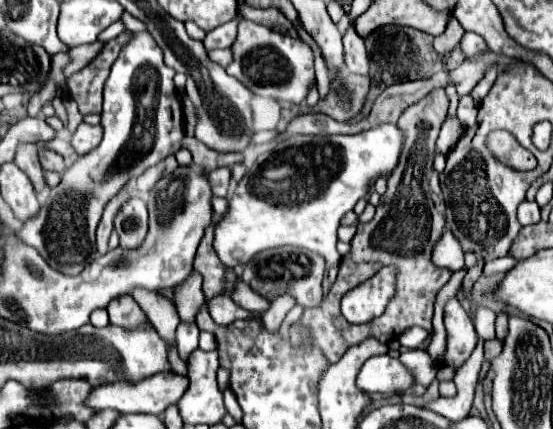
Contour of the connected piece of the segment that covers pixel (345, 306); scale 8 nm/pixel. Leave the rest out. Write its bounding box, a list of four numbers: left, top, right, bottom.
[342,266,396,324]

